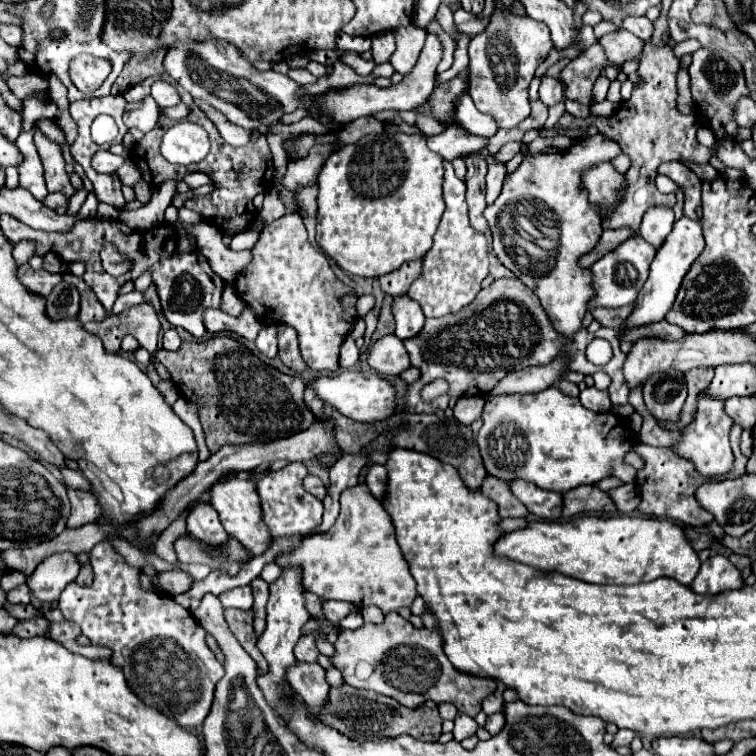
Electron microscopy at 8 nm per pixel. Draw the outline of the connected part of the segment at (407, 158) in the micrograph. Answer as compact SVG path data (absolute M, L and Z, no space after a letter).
M369 134L369 136L363 136L359 142L355 144L347 144L347 146L341 146L337 152L333 152L321 174L319 174L319 196L317 196L317 204L319 204L319 212L317 212L317 244L319 248L341 268L345 270L347 274L351 276L361 276L361 278L379 278L383 274L389 274L393 270L397 270L399 266L403 266L405 262L411 262L411 260L417 260L417 258L423 258L431 244L433 244L433 234L435 234L435 228L439 226L439 220L441 220L441 214L443 214L443 166L441 166L443 158L435 152L431 152L425 144L425 138L423 136L409 136L409 134Z

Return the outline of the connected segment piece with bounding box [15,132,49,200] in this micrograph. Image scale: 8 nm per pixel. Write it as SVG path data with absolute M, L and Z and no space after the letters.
M21 132L19 138L15 140L15 144L19 146L19 150L23 154L23 162L19 164L19 186L29 190L37 200L45 200L45 196L49 192L47 192L45 180L43 180L41 158L33 144L33 132Z

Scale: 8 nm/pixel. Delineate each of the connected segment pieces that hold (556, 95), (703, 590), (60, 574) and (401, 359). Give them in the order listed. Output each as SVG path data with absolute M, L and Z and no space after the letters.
M545 76L541 80L541 88L539 88L539 98L545 106L555 106L563 100L563 84L557 78L549 78Z
M711 556L707 562L701 564L697 578L693 580L693 590L697 594L719 594L725 590L743 588L741 572L725 558L725 556Z
M71 552L47 556L33 570L33 574L27 580L27 586L41 604L53 604L61 596L65 586L77 578L79 568L81 566L75 554Z
M387 334L373 342L369 348L367 362L377 374L383 376L399 376L403 370L407 370L407 366L411 366L407 350L395 334Z

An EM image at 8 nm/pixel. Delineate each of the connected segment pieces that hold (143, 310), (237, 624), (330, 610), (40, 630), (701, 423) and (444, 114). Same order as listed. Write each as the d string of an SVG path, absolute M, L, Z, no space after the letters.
M147 302L141 306L133 306L131 310L123 310L117 316L111 314L103 322L87 322L83 324L83 328L95 332L103 340L107 352L119 352L125 334L135 336L139 346L151 352L153 356L159 350L161 322L157 318L155 308Z
M225 608L225 620L227 620L231 632L235 634L235 638L239 640L239 644L245 648L245 652L257 662L261 672L267 670L267 662L263 662L263 656L255 646L257 636L253 632L253 608L249 608L249 610Z
M325 600L325 602L323 602L323 610L325 610L325 616L327 616L331 622L335 622L335 624L339 624L339 620L343 620L347 614L359 612L359 608L357 608L355 604L351 604L351 602L341 602L341 600Z
M43 616L35 619L21 620L13 629L12 634L20 638L31 638L38 635L45 636L48 633L49 624L50 622Z
M699 396L695 420L689 426L685 426L683 438L681 438L681 442L673 444L673 450L679 452L683 458L689 458L697 466L697 472L701 476L705 476L705 478L723 476L733 468L733 462L735 462L735 456L729 446L731 424L733 424L733 420L729 416L725 416L725 412L723 412L723 402Z
M467 70L459 72L449 82L437 84L433 94L431 94L431 100L429 100L429 104L433 108L433 116L439 122L443 122L445 118L451 118L453 112L455 112L455 104L465 90L467 90Z

